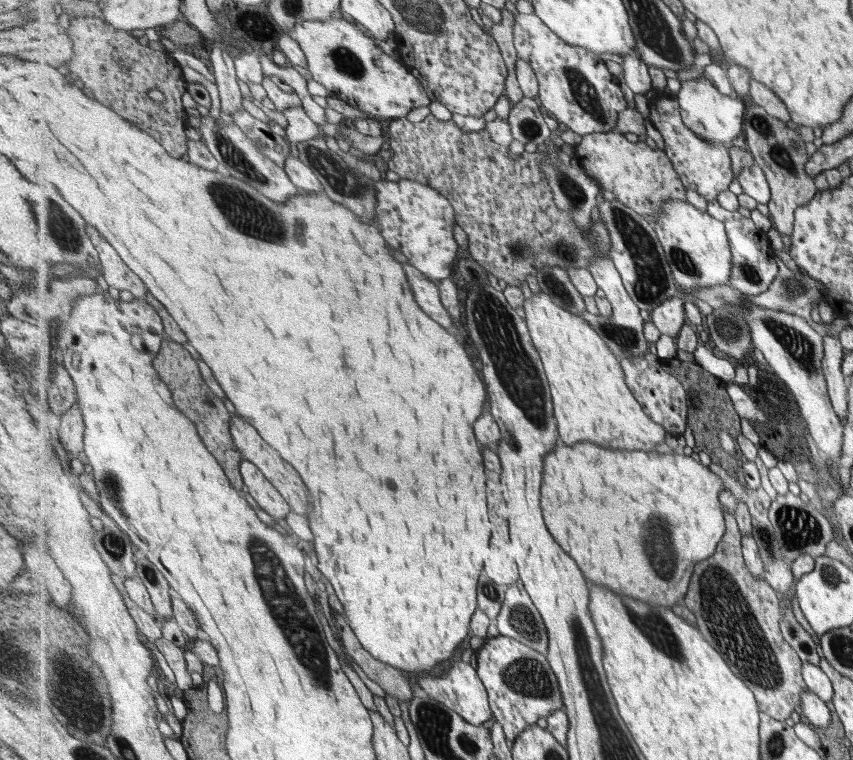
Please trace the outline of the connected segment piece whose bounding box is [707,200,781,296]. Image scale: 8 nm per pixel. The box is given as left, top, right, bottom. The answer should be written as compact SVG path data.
M715 200L707 203L707 211L717 217L717 220L722 220L726 224L733 253L731 286L745 296L757 296L767 292L773 285L776 276L780 274L781 267L767 237L767 231L760 230L751 217L745 218L741 212L726 210Z

